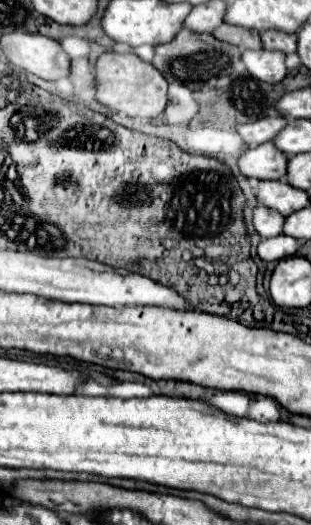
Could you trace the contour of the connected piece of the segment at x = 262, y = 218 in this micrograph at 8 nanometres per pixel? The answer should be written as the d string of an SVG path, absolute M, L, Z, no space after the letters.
M258 205L258 207L254 207L252 223L254 223L254 229L258 231L260 237L276 237L276 235L280 235L280 227L284 223L284 217L278 211Z

